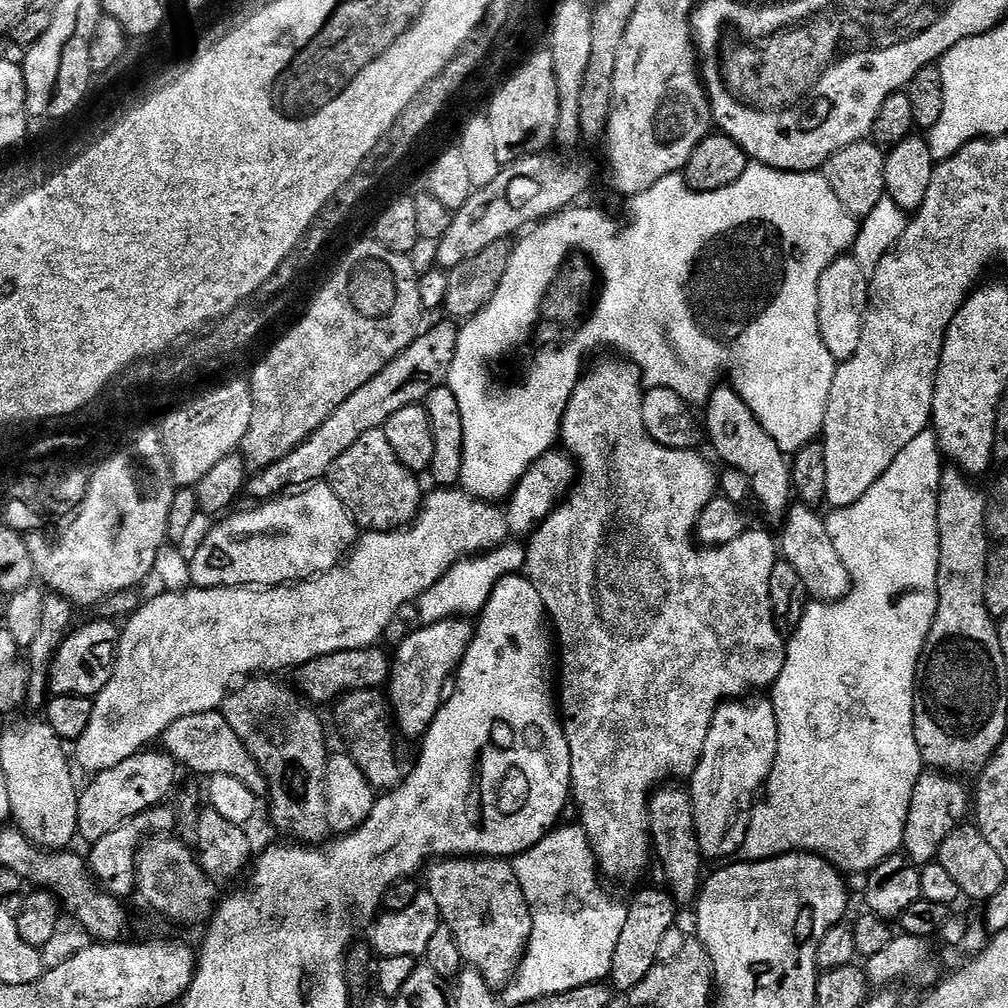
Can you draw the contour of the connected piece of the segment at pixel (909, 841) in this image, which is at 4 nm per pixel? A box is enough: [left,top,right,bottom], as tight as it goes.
[903,770,970,866]

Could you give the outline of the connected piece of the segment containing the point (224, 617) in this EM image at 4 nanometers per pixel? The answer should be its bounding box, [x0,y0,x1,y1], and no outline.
[75,450,578,774]

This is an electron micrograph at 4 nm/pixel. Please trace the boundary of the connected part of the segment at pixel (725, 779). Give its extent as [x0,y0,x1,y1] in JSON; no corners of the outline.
[690,694,778,861]

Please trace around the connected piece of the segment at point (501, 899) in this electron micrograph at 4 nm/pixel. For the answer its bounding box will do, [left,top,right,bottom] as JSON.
[426,858,532,990]

